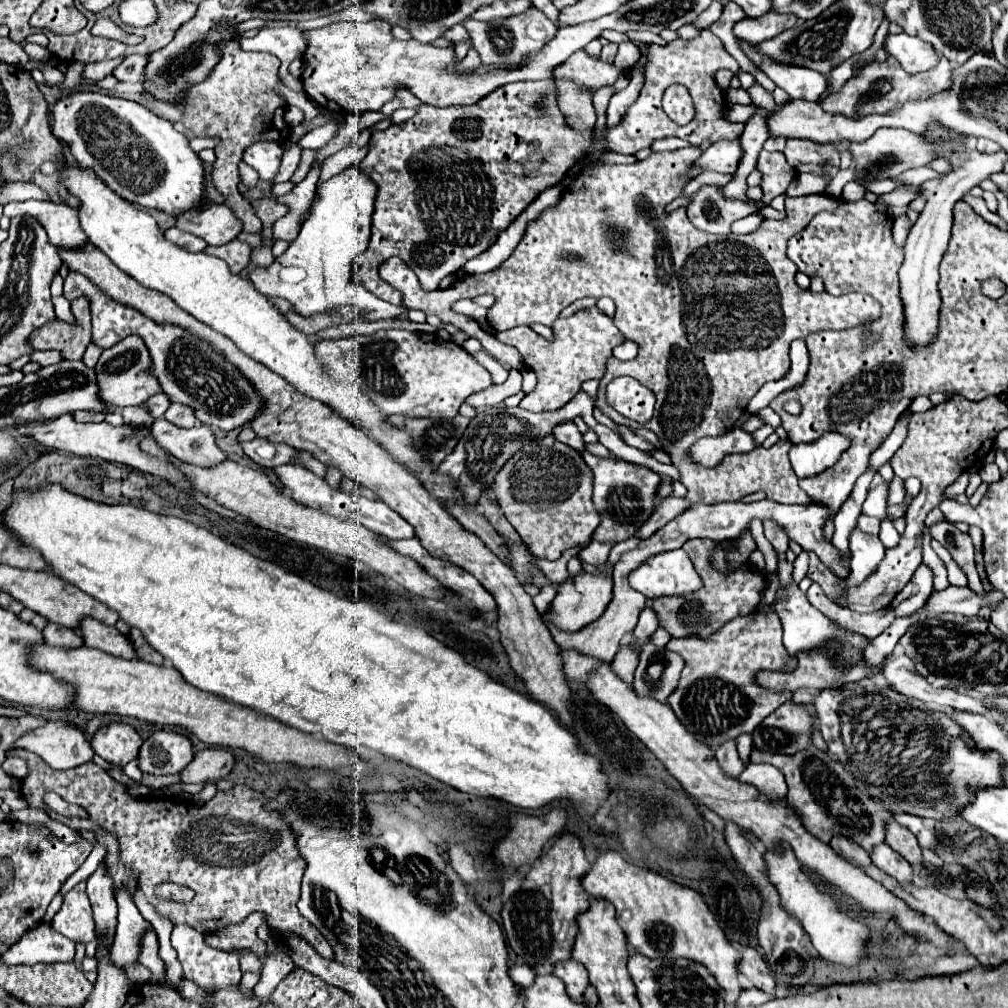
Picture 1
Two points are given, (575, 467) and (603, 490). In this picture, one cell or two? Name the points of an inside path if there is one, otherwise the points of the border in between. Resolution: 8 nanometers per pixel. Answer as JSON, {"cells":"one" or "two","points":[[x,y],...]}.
{"cells":"two","points":[[582,453],[585,462],[592,468],[594,474],[592,499],[601,517],[601,523],[593,532],[592,541]]}

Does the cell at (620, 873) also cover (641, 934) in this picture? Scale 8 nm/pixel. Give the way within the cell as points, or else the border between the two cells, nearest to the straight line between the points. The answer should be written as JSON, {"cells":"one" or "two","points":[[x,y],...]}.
{"cells":"one","points":[[638,929]]}

